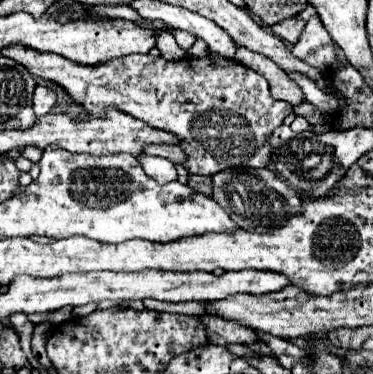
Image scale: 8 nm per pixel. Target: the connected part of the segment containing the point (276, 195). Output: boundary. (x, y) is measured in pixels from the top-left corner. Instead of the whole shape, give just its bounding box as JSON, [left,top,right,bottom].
[211,168,299,232]

